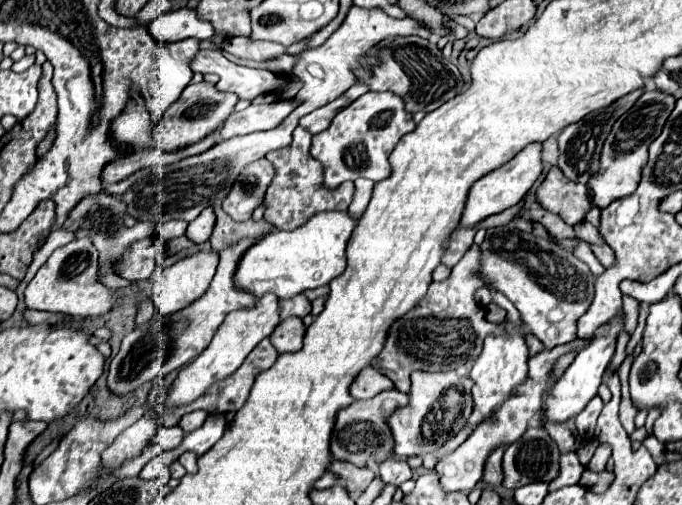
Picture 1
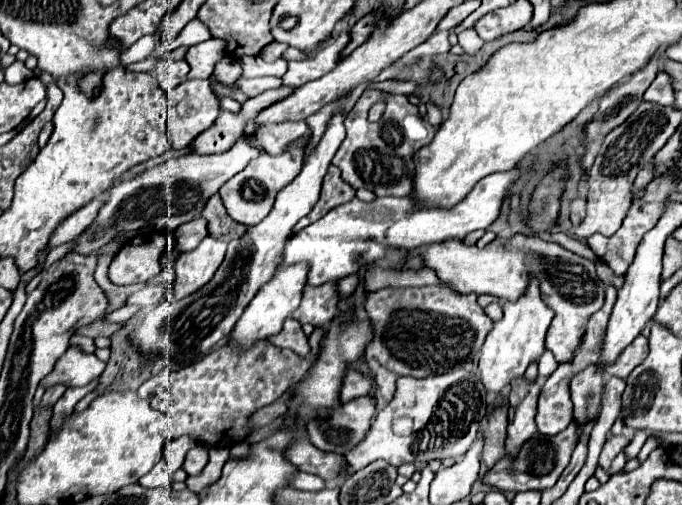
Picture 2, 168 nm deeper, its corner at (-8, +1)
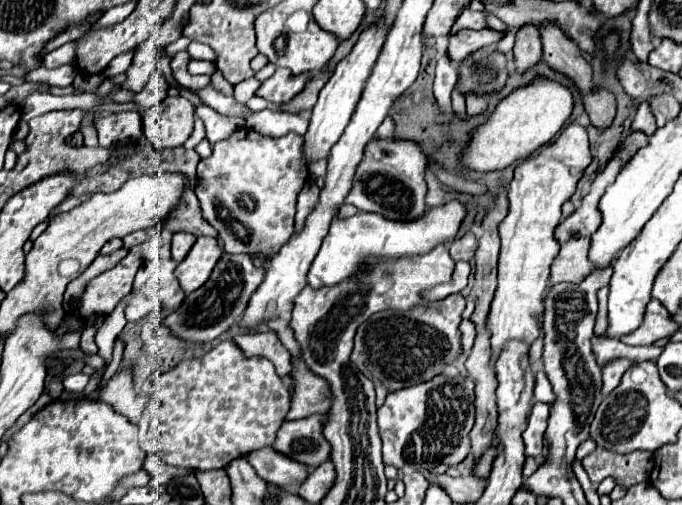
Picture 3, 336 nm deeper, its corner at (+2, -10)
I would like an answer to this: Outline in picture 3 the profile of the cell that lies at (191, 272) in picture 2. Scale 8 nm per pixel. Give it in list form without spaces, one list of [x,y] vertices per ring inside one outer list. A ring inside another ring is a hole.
[[[200,237],[192,245],[190,253],[174,269],[180,289],[188,295],[198,287],[202,287],[208,281],[208,275],[212,273],[212,267],[220,259],[220,255],[222,255],[222,247],[218,245],[216,239]]]

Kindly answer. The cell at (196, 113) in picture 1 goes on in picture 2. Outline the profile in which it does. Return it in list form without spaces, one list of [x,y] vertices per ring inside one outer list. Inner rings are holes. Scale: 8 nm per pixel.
[[[186,80],[180,82],[170,94],[170,116],[168,116],[168,140],[170,140],[170,148],[180,150],[186,148],[200,132],[204,132],[206,128],[210,128],[214,124],[214,120],[220,114],[220,100],[214,94],[214,90],[210,88],[208,80]]]

